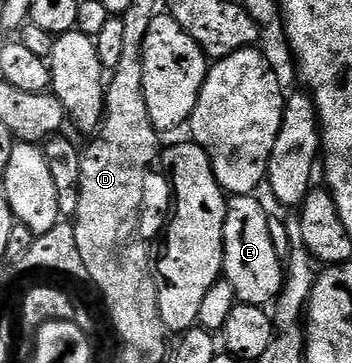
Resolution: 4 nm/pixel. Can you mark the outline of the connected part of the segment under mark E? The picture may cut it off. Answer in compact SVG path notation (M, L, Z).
M234 196L226 203L222 273L225 281L232 284L238 302L266 308L282 290L284 262L268 233L271 215L256 199L254 196Z

